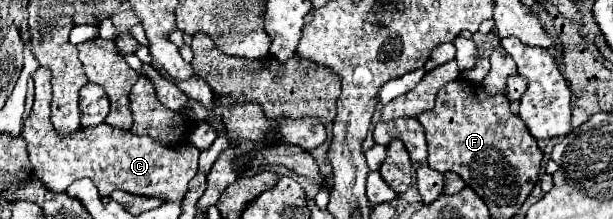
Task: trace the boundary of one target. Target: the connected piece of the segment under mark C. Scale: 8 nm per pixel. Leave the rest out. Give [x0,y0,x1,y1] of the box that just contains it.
[21,67,199,203]

